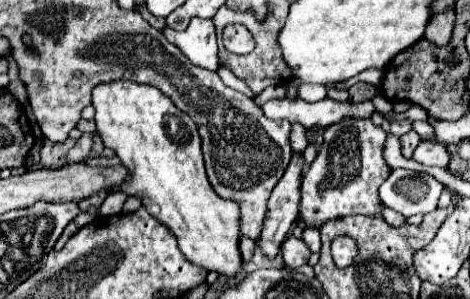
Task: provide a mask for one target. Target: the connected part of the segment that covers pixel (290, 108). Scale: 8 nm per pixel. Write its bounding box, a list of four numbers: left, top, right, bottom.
[261,98,375,130]

